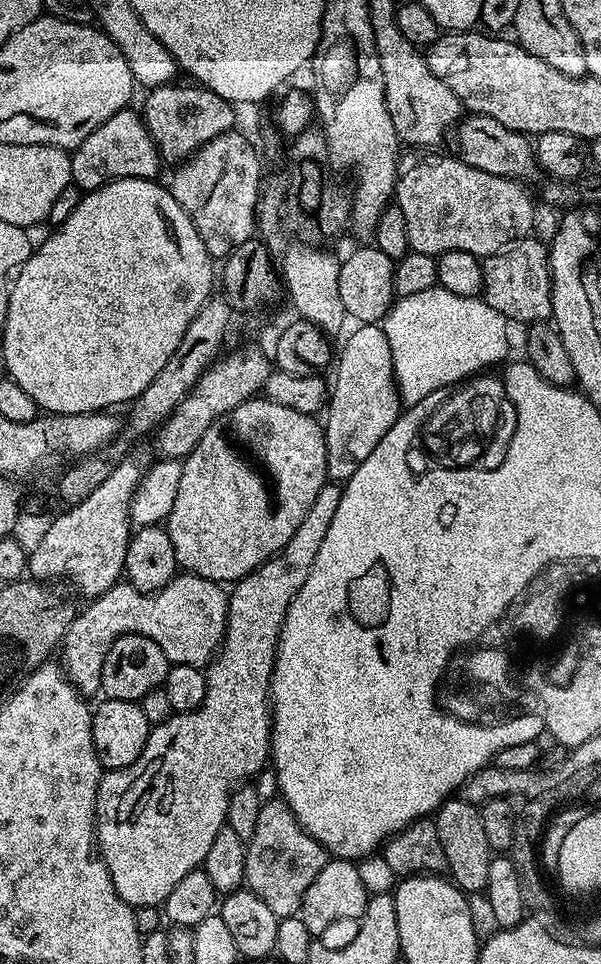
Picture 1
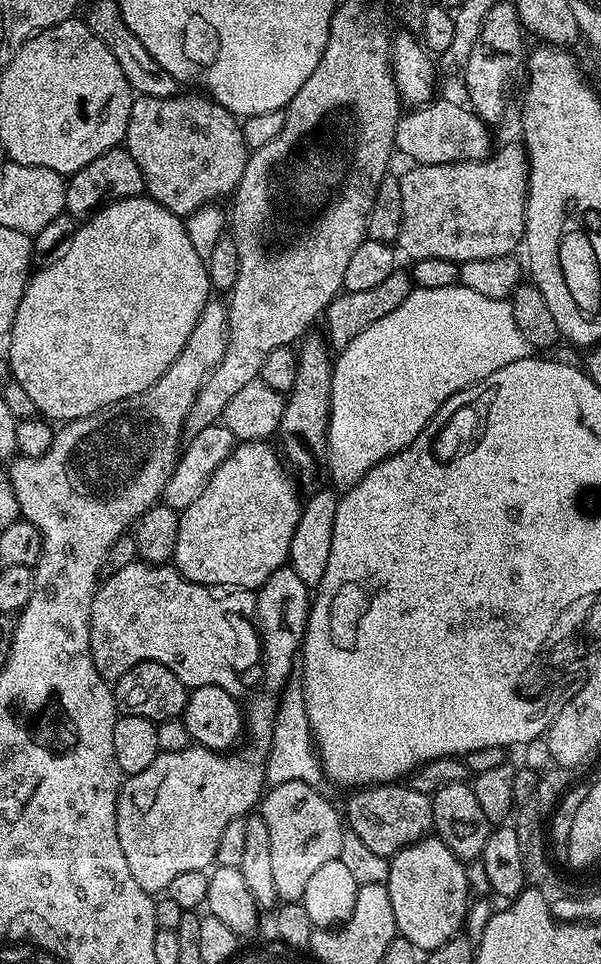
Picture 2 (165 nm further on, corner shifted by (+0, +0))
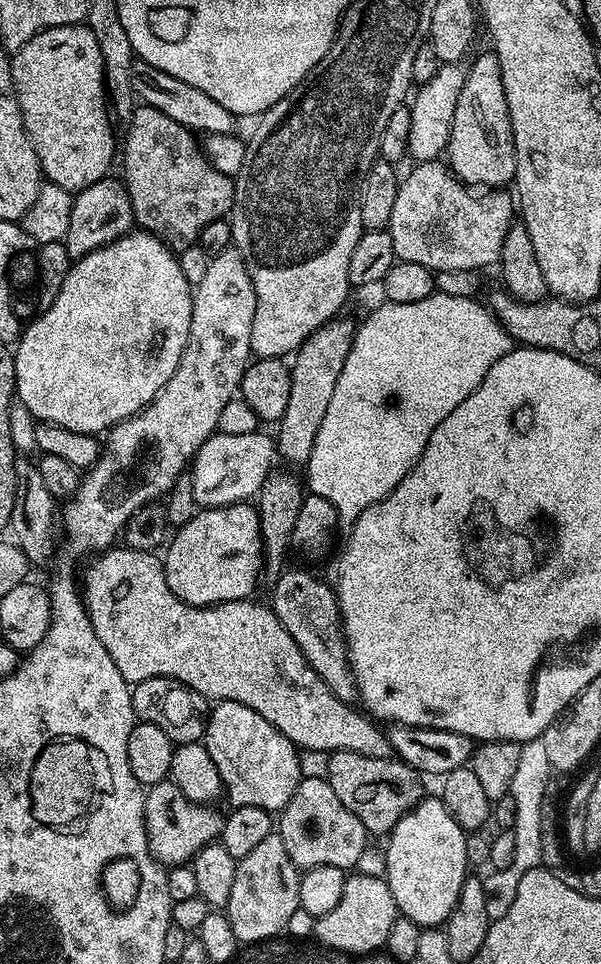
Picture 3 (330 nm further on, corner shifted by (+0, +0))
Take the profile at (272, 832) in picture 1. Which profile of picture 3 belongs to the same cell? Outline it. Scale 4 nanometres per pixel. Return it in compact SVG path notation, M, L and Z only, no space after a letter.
M323 775L308 776L301 779L294 790L290 802L278 813L278 834L286 854L295 862L297 868L307 870L314 866L338 866L352 870L364 856L364 847L370 841L370 833L364 829L362 822L342 806L338 794Z

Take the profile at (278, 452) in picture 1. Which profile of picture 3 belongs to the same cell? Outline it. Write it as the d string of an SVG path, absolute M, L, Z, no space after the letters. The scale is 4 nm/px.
M251 503L227 504L221 508L197 511L174 533L176 537L167 541L168 553L162 556L162 563L166 582L178 599L195 608L209 608L211 604L247 600L253 595L251 592L255 590L256 583L262 580L263 548L260 545L260 513Z

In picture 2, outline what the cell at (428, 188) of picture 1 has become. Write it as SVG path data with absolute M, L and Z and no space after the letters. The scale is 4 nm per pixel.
M523 143L504 144L495 149L487 160L464 160L461 164L418 164L409 167L409 172L399 177L402 190L402 220L398 248L401 253L409 256L409 261L415 262L422 258L446 258L456 261L457 265L470 262L474 258L489 260L515 253L521 247L524 239L524 215L528 201L528 153Z

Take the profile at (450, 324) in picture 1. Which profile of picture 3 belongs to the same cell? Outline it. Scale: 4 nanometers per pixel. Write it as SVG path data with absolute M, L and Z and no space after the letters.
M433 291L422 302L381 303L381 308L359 321L350 354L346 354L342 374L338 374L338 386L334 386L330 406L326 406L326 418L318 426L318 438L314 438L314 450L306 465L307 487L312 494L321 495L333 504L341 525L351 525L362 510L385 500L396 489L418 458L422 458L430 434L474 394L490 366L512 351L511 334L478 301L470 296L454 298Z

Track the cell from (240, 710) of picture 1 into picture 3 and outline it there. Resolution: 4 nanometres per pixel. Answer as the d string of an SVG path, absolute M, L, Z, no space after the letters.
M171 779L151 785L144 798L144 821L152 857L164 866L184 866L220 835L224 816L207 803L196 804Z

